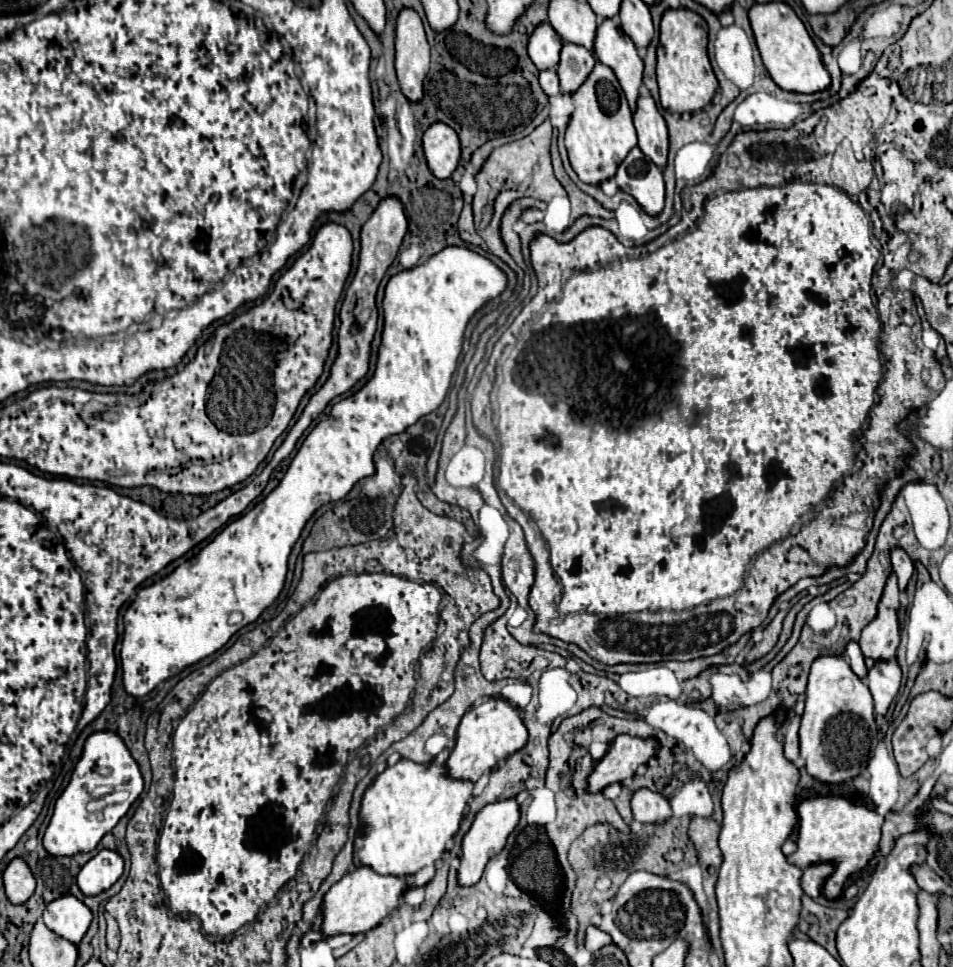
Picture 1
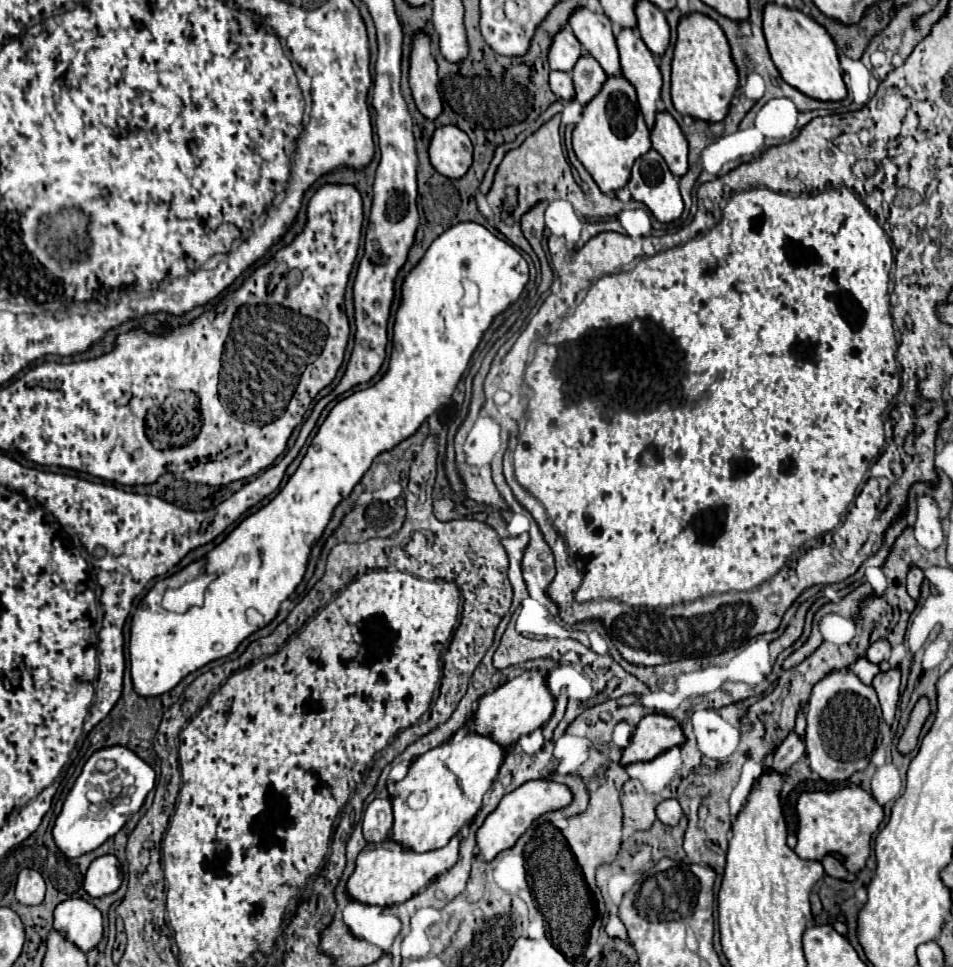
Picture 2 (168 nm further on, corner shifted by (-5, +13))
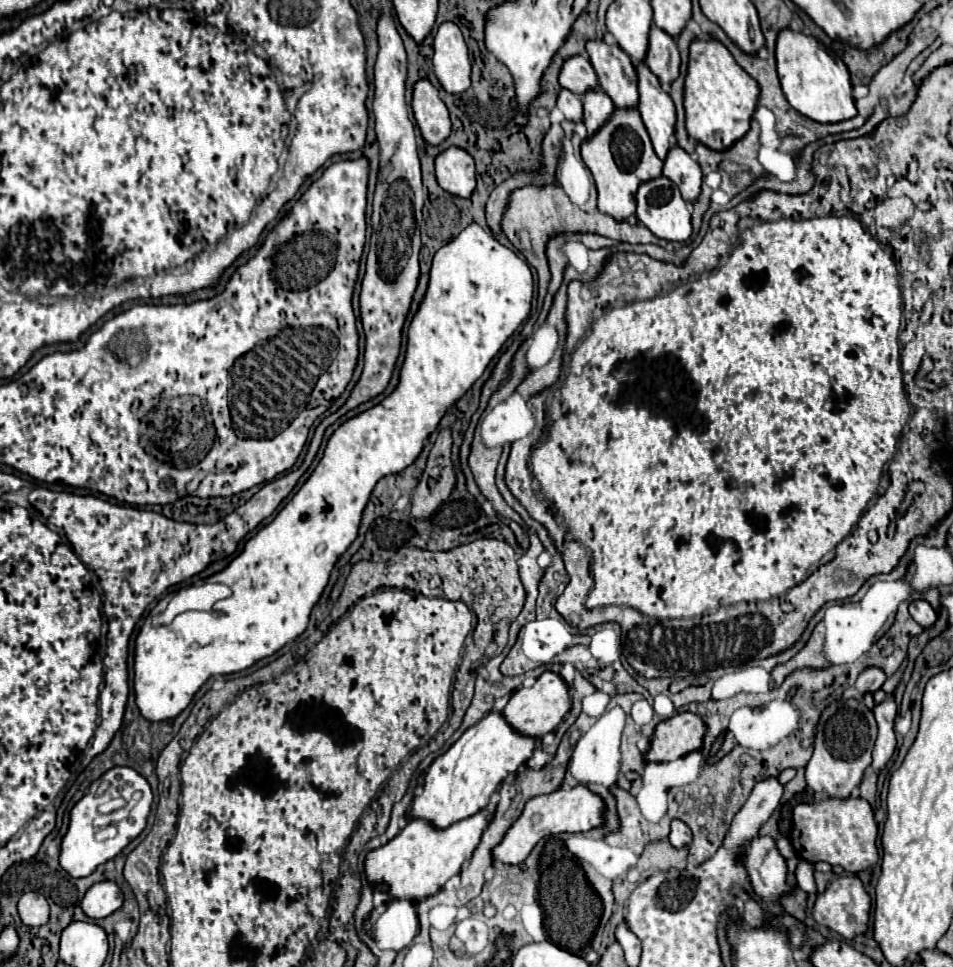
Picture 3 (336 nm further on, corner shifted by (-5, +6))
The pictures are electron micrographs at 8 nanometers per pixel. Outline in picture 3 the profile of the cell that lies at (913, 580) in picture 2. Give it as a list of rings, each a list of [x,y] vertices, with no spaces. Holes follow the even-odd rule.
[[[915,599],[915,601],[911,601],[911,603],[909,603],[909,613],[911,613],[911,617],[913,617],[921,627],[933,625],[933,623],[935,623],[935,617],[937,617],[935,609],[933,609],[933,607],[929,605],[929,601],[925,601],[925,599]]]

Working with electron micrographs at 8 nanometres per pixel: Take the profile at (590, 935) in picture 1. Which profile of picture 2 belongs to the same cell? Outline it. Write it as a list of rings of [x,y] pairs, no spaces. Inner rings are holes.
[[[611,914],[605,930],[607,930],[607,934],[613,936],[613,938],[621,938],[621,940],[627,940],[627,938],[629,938],[629,936],[627,936],[627,930],[625,930],[625,924],[623,924],[623,922],[619,920],[619,916],[615,916],[615,914]]]

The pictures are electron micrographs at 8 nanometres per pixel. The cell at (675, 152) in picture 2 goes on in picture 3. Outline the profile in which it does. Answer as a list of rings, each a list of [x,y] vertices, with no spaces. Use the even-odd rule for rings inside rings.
[[[673,145],[667,153],[667,159],[663,163],[663,175],[667,175],[681,191],[685,201],[695,201],[701,191],[701,169],[697,161],[691,159],[691,155],[681,149],[679,145]]]

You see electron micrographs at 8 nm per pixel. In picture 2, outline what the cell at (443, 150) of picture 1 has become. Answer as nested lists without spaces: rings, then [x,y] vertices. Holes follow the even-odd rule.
[[[457,126],[437,128],[429,146],[433,168],[447,178],[463,178],[473,162],[473,146],[469,136]]]

